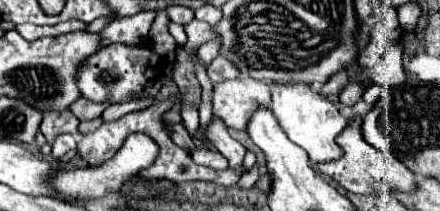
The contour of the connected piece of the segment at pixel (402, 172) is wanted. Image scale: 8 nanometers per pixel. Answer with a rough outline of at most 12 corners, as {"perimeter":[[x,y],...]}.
{"perimeter":[[358,119],[338,143],[344,157],[312,163],[346,191],[412,191],[414,173],[364,141]]}

